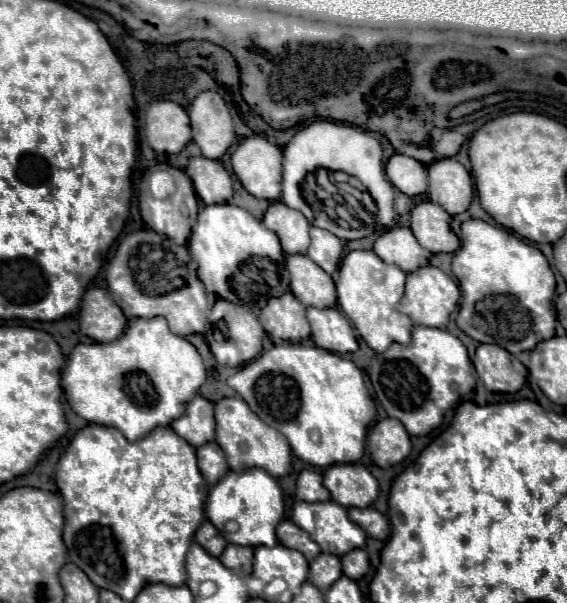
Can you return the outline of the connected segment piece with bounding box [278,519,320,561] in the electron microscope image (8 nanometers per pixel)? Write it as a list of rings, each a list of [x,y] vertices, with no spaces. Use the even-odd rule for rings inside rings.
[[[284,519],[282,525],[278,525],[278,541],[290,549],[298,549],[308,561],[312,561],[320,553],[320,547],[310,539],[310,535],[290,519]]]

